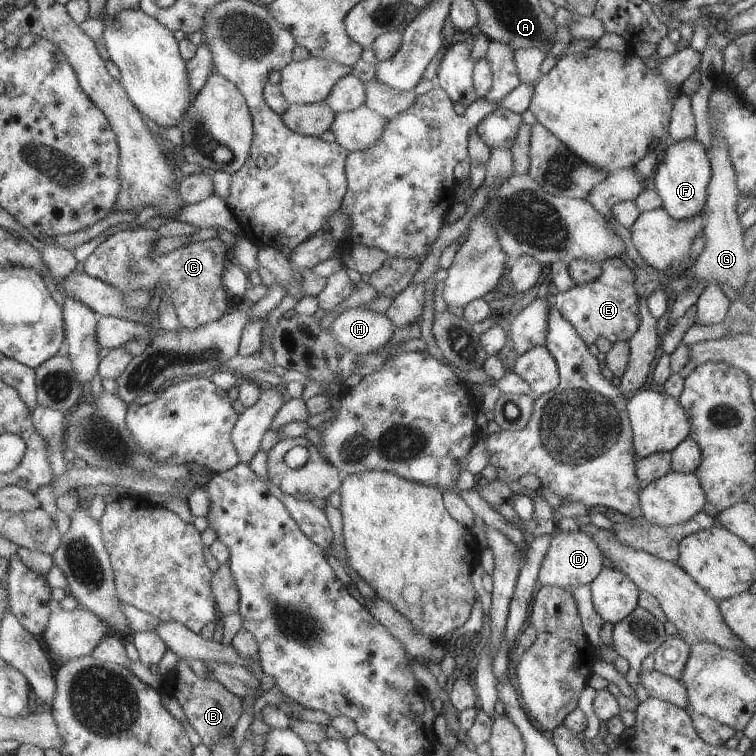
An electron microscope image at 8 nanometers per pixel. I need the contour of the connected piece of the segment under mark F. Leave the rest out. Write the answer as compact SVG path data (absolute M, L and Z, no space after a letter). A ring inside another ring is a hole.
M685 138L666 147L664 156L657 161L654 178L654 186L662 197L663 207L675 220L689 219L706 210L711 162L707 148L698 139Z

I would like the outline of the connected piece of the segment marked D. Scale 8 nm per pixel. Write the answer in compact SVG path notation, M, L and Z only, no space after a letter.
M560 531L551 540L550 548L543 558L538 580L542 585L557 587L573 586L576 590L586 588L606 566L605 556L597 542L584 531Z

